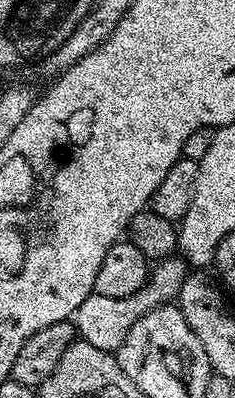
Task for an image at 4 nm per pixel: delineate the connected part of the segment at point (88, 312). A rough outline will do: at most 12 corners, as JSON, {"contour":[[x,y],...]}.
{"contour":[[161,259],[130,297],[92,294],[74,316],[77,336],[115,353],[130,325],[171,304],[190,268]]}

